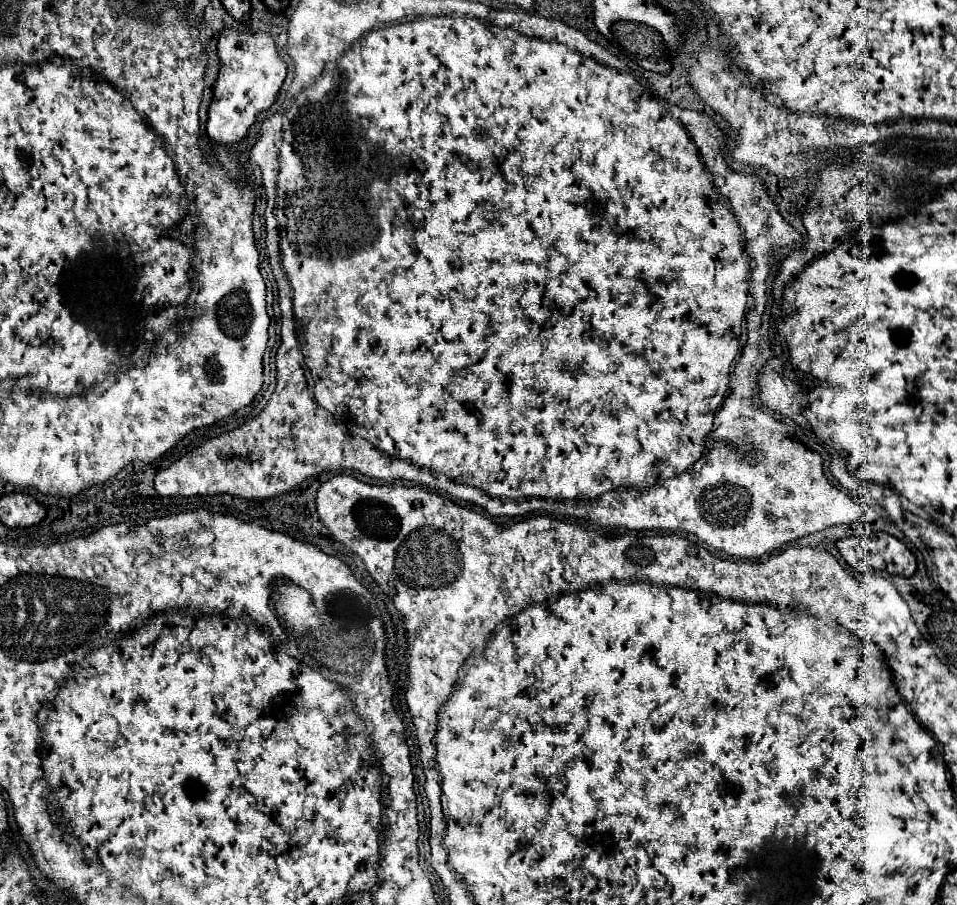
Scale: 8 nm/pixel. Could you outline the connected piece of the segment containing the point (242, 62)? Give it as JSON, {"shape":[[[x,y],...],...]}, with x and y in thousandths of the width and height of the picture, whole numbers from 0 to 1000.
{"shape":[[[235,32],[229,41],[229,87],[223,98],[223,112],[218,116],[218,134],[216,134],[216,151],[218,158],[229,162],[246,160],[254,151],[260,149],[262,138],[266,138],[269,127],[281,120],[300,83],[300,70],[289,56],[289,50],[279,34],[246,34]]]}

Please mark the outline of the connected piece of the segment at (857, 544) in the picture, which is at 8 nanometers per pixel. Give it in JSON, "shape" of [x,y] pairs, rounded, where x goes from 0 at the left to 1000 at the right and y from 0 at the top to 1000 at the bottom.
{"shape":[[[918,589],[914,593],[885,593],[875,598],[875,604],[881,618],[893,629],[900,629],[904,622],[914,631],[941,638],[952,638],[958,629],[956,613],[944,598],[929,589]]]}

